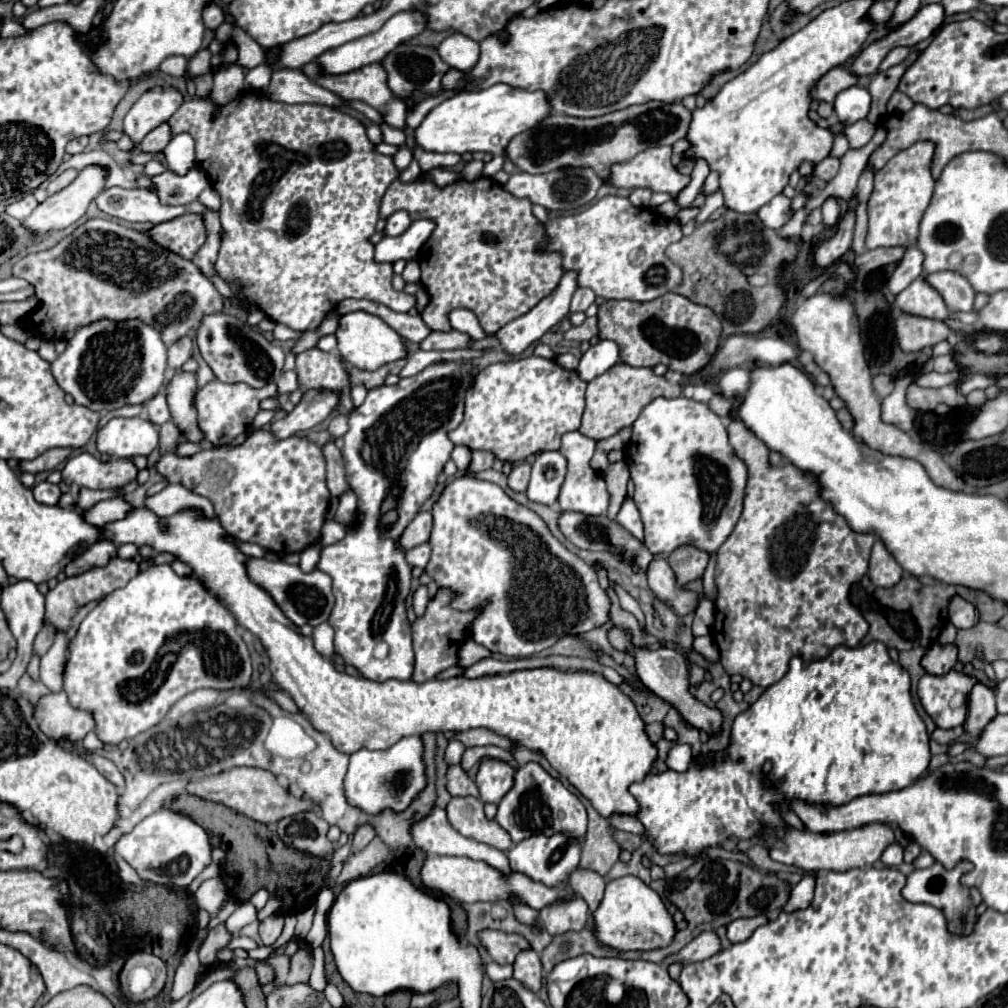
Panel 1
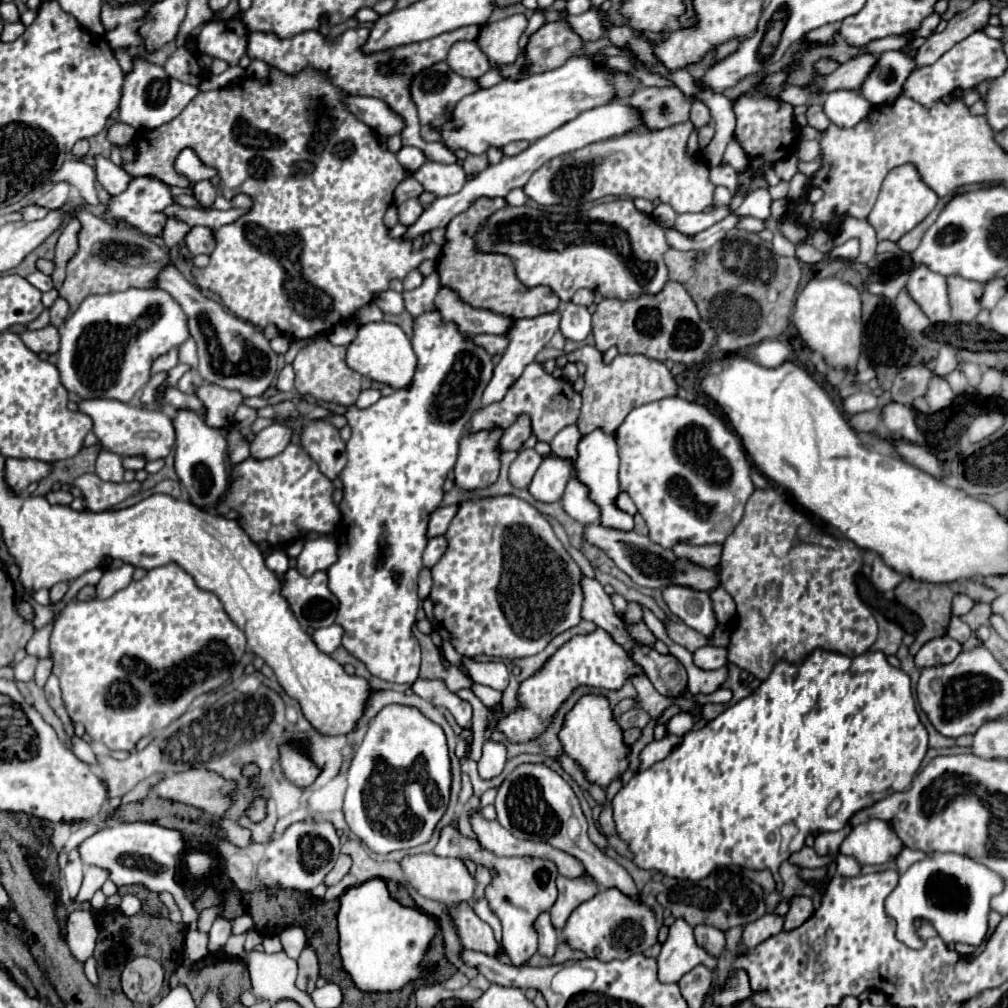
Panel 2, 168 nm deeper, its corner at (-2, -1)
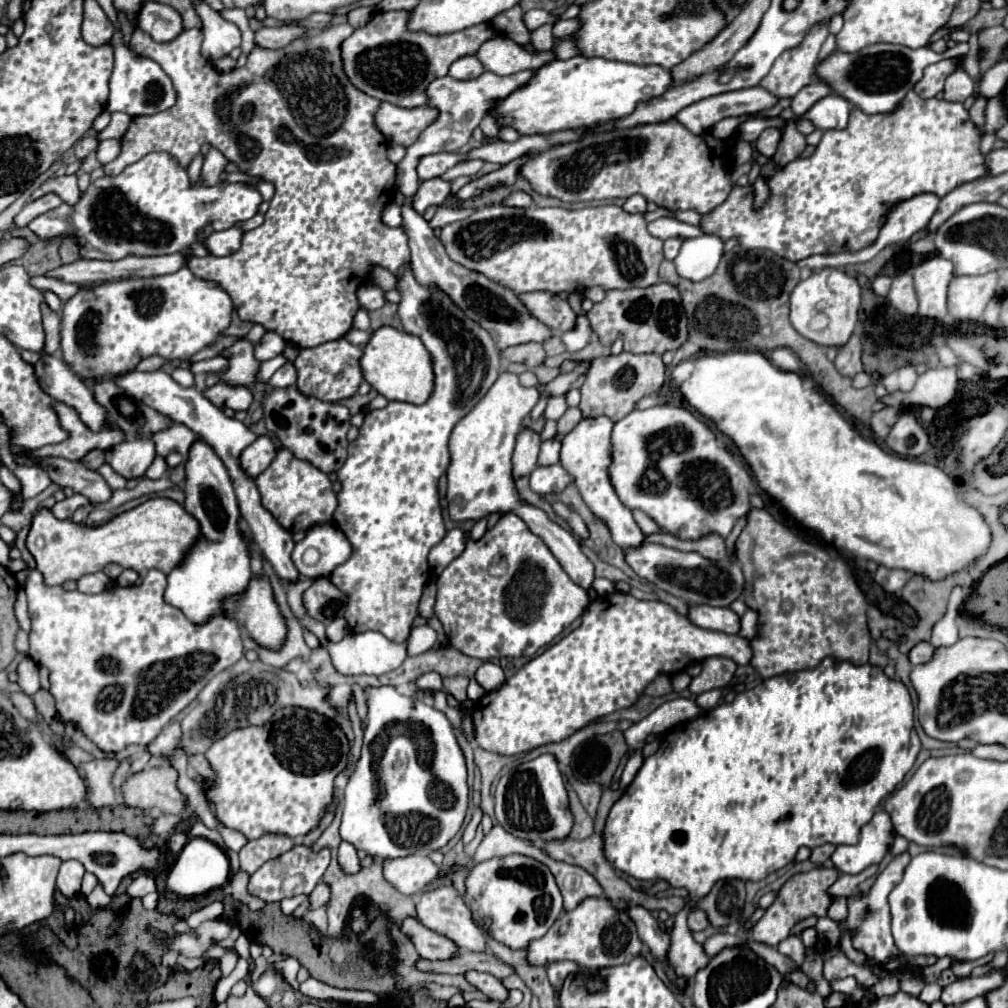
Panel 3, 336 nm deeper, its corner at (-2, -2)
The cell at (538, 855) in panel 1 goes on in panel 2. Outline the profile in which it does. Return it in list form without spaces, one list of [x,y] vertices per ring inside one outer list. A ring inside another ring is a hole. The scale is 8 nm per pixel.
[[[510,856],[510,858],[496,858],[494,868],[498,870],[498,876],[492,878],[492,884],[486,888],[486,900],[494,914],[500,918],[504,936],[502,946],[506,948],[506,954],[510,956],[514,966],[526,966],[528,960],[538,950],[538,936],[532,928],[538,914],[552,908],[556,902],[556,876],[558,868],[552,864],[552,860],[536,858],[536,856]]]

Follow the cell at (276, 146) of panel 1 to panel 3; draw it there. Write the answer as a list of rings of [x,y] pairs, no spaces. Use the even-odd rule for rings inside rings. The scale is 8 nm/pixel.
[[[342,23],[330,25],[318,35],[296,39],[280,49],[262,49],[256,45],[244,67],[220,73],[200,55],[200,29],[186,29],[170,43],[156,43],[142,29],[134,29],[130,39],[132,51],[156,61],[164,69],[176,89],[176,105],[152,117],[132,117],[122,137],[120,155],[104,165],[106,175],[118,175],[124,167],[152,151],[166,151],[188,167],[200,153],[206,137],[206,143],[222,151],[242,173],[272,181],[276,195],[270,201],[264,225],[246,231],[242,247],[236,253],[228,257],[194,257],[188,269],[200,279],[212,279],[226,287],[242,321],[260,323],[266,331],[278,333],[284,341],[300,349],[340,339],[350,331],[352,317],[360,309],[356,291],[374,265],[396,273],[402,263],[410,261],[406,233],[400,227],[388,227],[380,221],[380,211],[394,199],[396,165],[388,161],[388,141],[374,123],[380,101],[356,89],[342,69],[340,45],[352,31],[352,25]]]

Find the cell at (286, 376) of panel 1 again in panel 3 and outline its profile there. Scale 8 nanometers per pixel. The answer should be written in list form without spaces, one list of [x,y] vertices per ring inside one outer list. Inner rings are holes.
[[[292,363],[282,365],[270,379],[270,387],[290,387],[296,385],[296,369]]]

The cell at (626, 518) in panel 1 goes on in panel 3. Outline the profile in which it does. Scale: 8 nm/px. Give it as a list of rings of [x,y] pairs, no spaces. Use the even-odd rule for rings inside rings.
[[[582,417],[580,423],[562,437],[562,449],[560,449],[560,465],[576,477],[576,487],[582,495],[582,499],[588,503],[588,507],[598,515],[606,525],[610,527],[614,543],[618,543],[624,549],[636,549],[644,543],[646,535],[636,525],[632,511],[624,507],[608,479],[608,465],[610,465],[610,433],[612,433],[612,421],[608,417],[594,417],[586,419]]]

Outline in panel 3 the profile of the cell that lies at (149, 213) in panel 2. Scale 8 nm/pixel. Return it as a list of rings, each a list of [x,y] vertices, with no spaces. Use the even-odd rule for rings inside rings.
[[[148,153],[120,175],[104,175],[92,181],[76,205],[62,203],[36,217],[28,229],[46,243],[54,237],[76,237],[80,259],[116,261],[128,255],[150,257],[170,253],[206,257],[210,253],[206,239],[214,231],[248,221],[258,213],[260,203],[262,195],[250,183],[218,181],[216,185],[206,185],[202,177],[192,183],[188,169],[176,157],[170,153]]]

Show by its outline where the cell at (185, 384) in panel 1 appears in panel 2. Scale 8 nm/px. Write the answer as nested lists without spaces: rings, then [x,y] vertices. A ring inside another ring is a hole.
[[[176,412],[172,422],[176,428],[174,462],[182,486],[188,490],[192,504],[196,504],[198,508],[216,508],[218,498],[222,496],[228,484],[228,472],[224,464],[224,454],[226,454],[224,434],[216,428],[206,426],[202,416],[196,416],[196,412]]]

